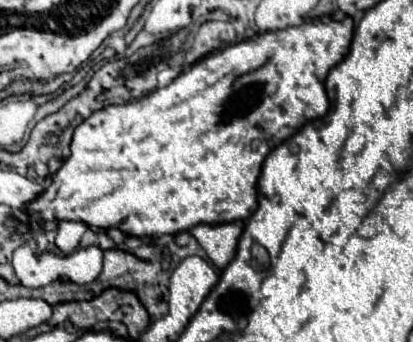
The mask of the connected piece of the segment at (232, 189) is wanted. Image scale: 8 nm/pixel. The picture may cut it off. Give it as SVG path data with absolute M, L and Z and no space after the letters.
M346 16L344 20L336 22L322 22L322 20L310 20L310 22L302 22L300 26L290 26L286 30L276 30L276 32L264 32L258 34L256 40L246 40L240 44L232 44L226 46L222 52L214 54L214 56L206 56L200 62L196 62L190 70L182 72L176 80L172 80L168 86L158 88L154 92L150 92L148 96L142 96L130 104L122 104L122 106L108 106L100 112L94 112L88 120L84 120L76 130L74 130L74 138L72 138L72 154L68 160L62 162L60 170L56 174L50 176L50 184L46 186L46 190L32 202L28 204L26 212L30 216L30 220L80 220L86 222L88 226L96 226L102 230L108 228L120 228L130 236L164 236L164 234L178 234L184 230L192 230L198 224L218 224L218 222L244 222L254 214L254 208L258 208L258 176L262 172L262 162L268 156L268 152L278 146L282 140L286 140L288 136L296 134L304 124L308 124L310 120L322 118L328 108L330 108L330 100L326 96L326 76L330 72L330 68L334 68L334 64L342 62L348 54L350 48L350 40L352 40L352 32L354 32L354 20L350 16Z

